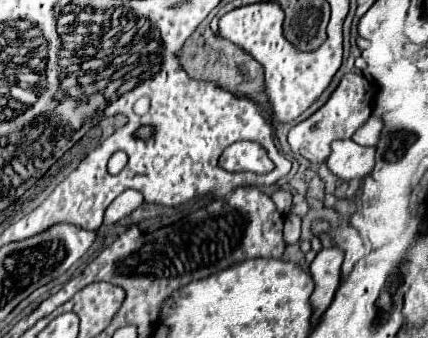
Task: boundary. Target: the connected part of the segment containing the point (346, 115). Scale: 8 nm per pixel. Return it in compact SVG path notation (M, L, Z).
M346 74L338 88L332 92L330 100L316 110L310 118L306 118L304 122L296 124L290 132L288 132L288 144L292 148L292 152L304 156L306 160L320 164L328 158L330 154L330 144L334 140L342 140L342 138L352 138L352 134L368 120L371 115L375 98L364 98L368 92L370 84L364 76L360 74Z

